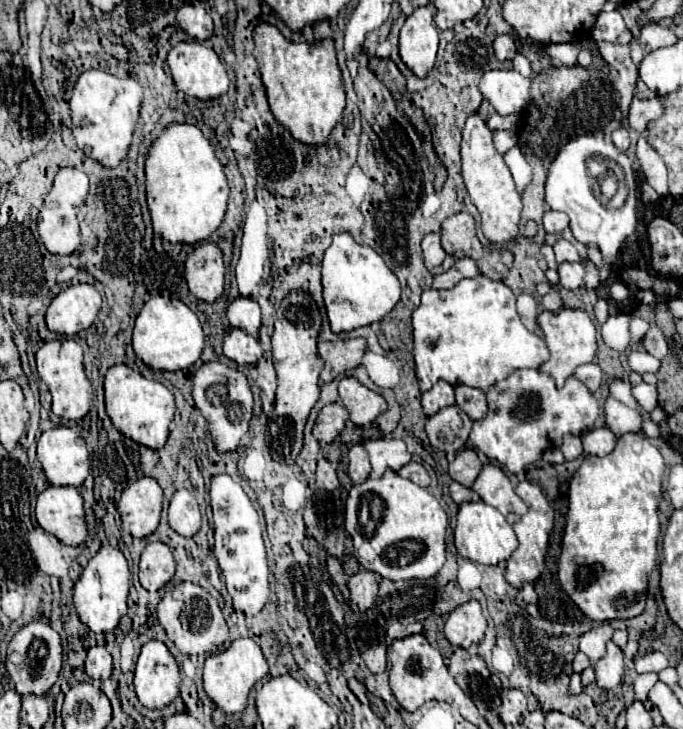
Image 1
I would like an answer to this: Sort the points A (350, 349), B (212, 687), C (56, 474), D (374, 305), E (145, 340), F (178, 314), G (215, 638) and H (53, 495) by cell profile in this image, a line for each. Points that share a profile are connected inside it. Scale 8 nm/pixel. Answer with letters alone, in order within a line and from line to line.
A
B
C
D
E F
G
H

